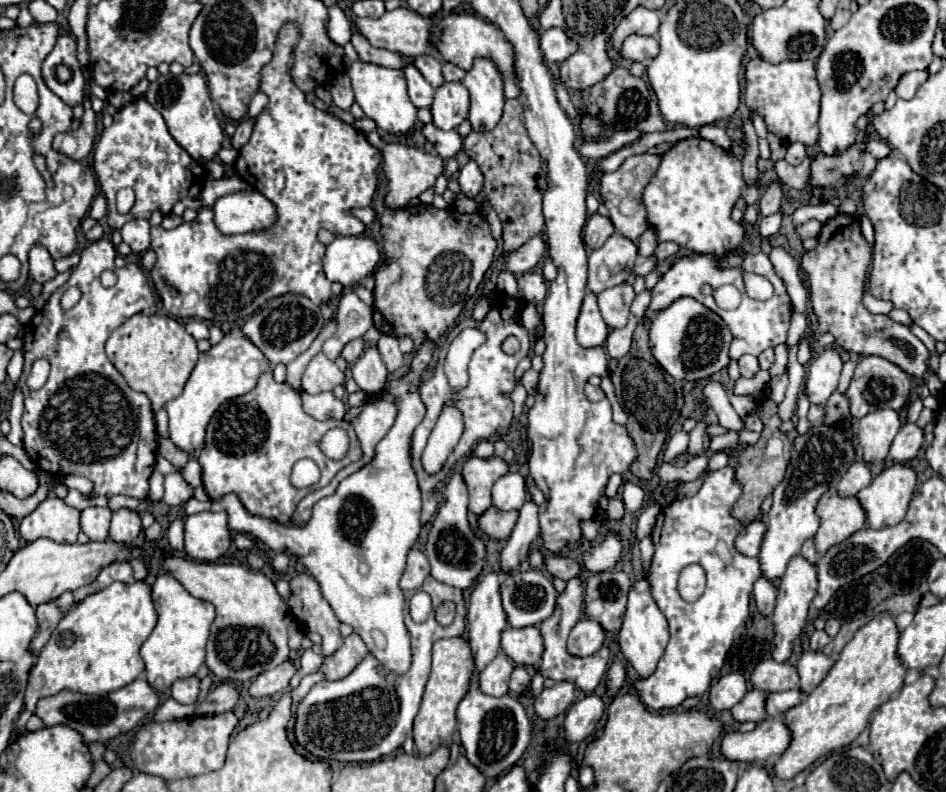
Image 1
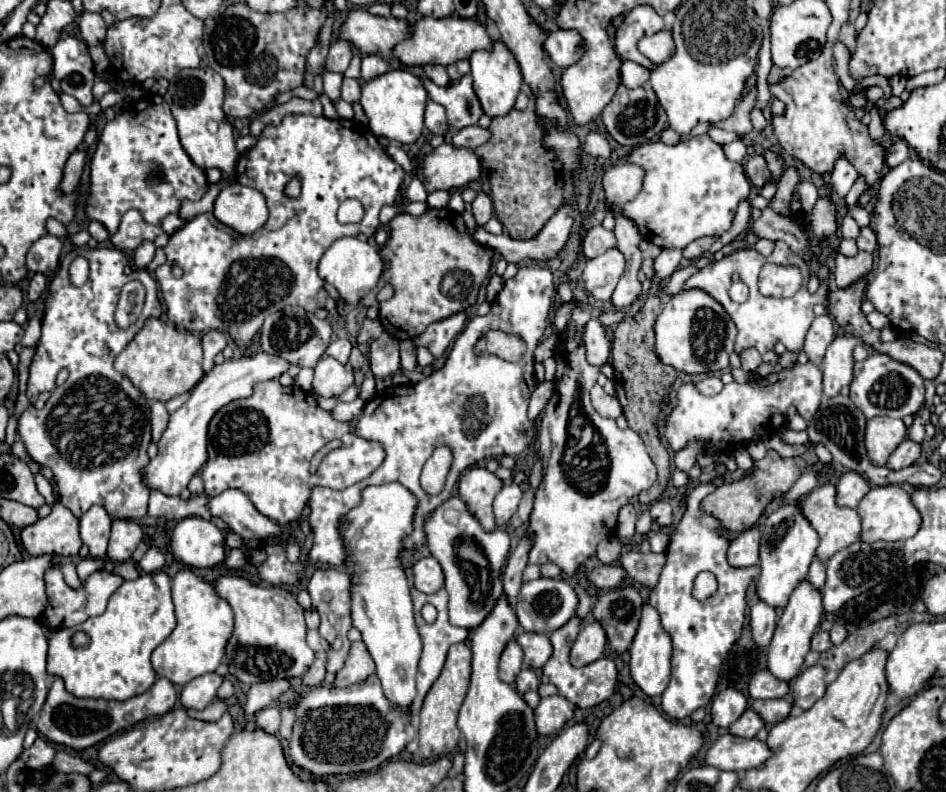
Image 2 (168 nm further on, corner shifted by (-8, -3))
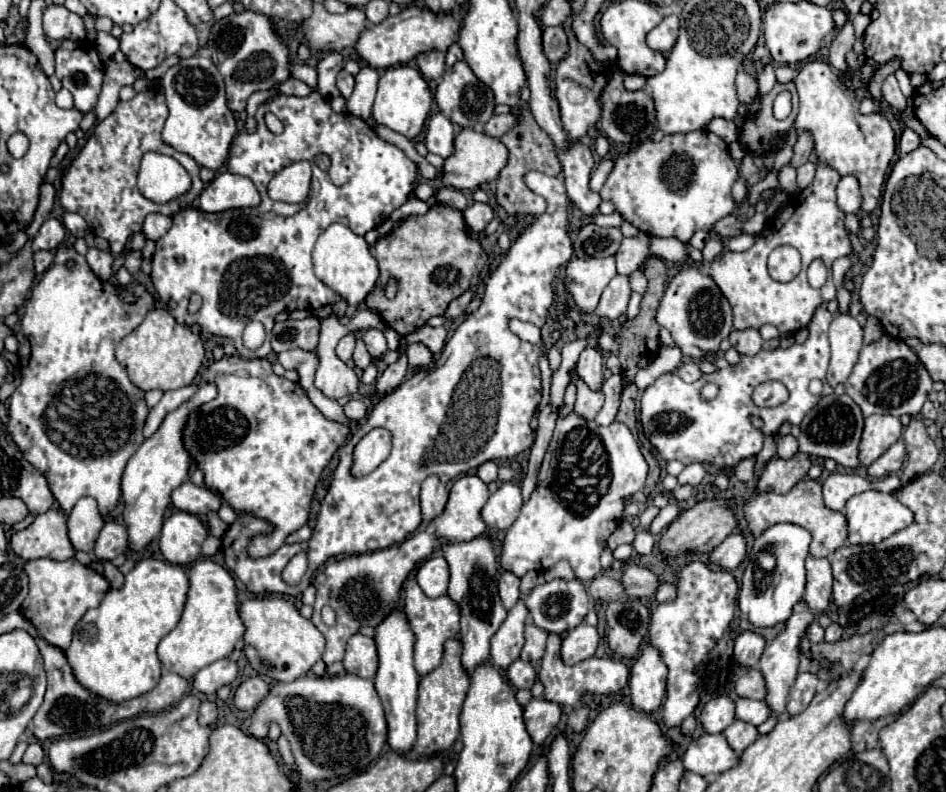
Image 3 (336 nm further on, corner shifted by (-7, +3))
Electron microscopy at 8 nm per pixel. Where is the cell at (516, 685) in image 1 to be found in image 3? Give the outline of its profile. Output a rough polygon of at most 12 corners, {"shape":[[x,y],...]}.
{"shape":[[523,660],[511,662],[507,680],[513,688],[531,688],[535,670]]}

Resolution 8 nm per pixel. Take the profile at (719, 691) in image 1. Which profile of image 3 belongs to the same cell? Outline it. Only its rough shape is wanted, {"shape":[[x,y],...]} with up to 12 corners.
{"shape":[[729,696],[709,700],[699,716],[707,734],[721,734],[735,720]]}

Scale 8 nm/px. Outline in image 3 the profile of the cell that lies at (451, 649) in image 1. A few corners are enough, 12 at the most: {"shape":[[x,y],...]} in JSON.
{"shape":[[459,640],[421,678],[421,756],[445,752],[459,736],[469,690]]}

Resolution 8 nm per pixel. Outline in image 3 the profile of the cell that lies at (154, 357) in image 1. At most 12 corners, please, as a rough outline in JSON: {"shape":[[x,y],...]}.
{"shape":[[165,308],[115,356],[147,392],[189,386],[205,350]]}

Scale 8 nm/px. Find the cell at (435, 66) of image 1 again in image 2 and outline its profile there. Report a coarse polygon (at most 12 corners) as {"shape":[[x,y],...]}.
{"shape":[[424,66],[424,74],[438,86],[448,86],[444,66]]}

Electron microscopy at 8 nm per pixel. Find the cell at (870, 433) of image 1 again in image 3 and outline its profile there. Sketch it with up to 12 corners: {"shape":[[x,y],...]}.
{"shape":[[891,414],[865,418],[859,462],[869,466],[901,438]]}

